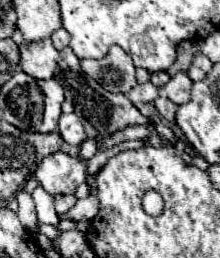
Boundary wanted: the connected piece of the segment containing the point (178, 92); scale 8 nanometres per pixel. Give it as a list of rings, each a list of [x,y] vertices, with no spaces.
[[[178,72],[160,90],[162,90],[162,96],[172,100],[174,104],[184,104],[190,100],[190,86],[192,86],[192,80],[184,72]]]

